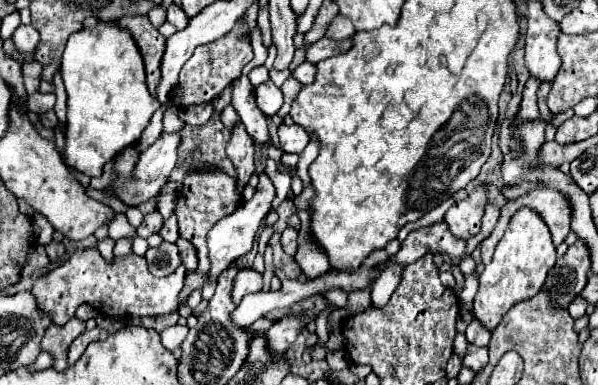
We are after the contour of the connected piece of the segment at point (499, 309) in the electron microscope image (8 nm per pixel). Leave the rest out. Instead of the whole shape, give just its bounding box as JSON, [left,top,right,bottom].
[473,207,557,329]

